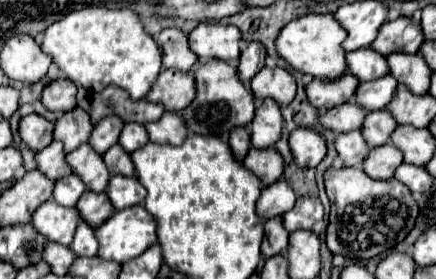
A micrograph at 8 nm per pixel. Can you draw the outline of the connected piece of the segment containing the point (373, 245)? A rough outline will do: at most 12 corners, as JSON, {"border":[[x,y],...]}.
{"border":[[328,168],[326,244],[348,260],[392,250],[418,204],[396,178]]}

